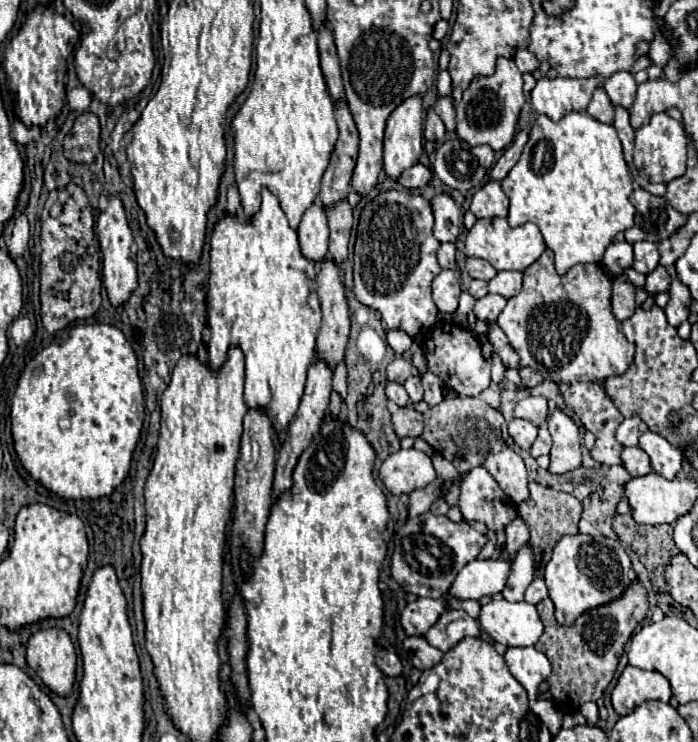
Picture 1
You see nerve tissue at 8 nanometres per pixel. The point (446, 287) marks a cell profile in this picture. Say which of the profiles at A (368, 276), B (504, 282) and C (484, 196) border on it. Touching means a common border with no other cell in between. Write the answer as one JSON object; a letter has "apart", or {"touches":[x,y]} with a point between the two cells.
{"A":{"touches":[432,291]},"B":"apart","C":"apart"}

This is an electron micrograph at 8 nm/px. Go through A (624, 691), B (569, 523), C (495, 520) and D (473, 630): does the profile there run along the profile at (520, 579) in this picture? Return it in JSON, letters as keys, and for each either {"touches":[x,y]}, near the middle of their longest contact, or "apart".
{"A":"apart","B":{"touches":[533,560]},"C":"apart","D":"apart"}

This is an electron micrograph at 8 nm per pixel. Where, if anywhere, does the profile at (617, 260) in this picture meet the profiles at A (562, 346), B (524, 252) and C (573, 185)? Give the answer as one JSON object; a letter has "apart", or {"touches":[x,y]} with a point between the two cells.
{"A":{"touches":[606,271]},"B":"apart","C":{"touches":[605,251]}}

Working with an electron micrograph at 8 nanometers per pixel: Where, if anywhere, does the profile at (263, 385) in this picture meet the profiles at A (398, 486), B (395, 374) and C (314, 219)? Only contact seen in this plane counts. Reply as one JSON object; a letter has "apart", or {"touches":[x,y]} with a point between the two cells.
{"A":"apart","B":"apart","C":{"touches":[301,249]}}

